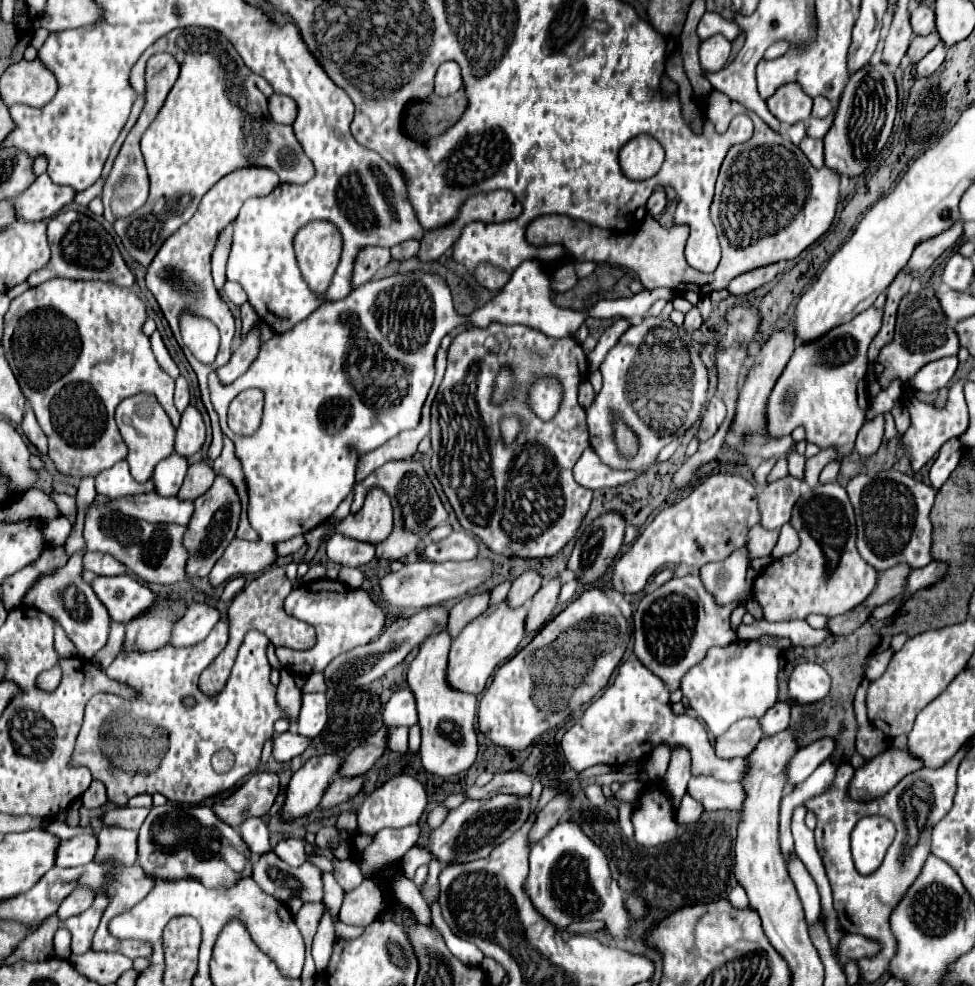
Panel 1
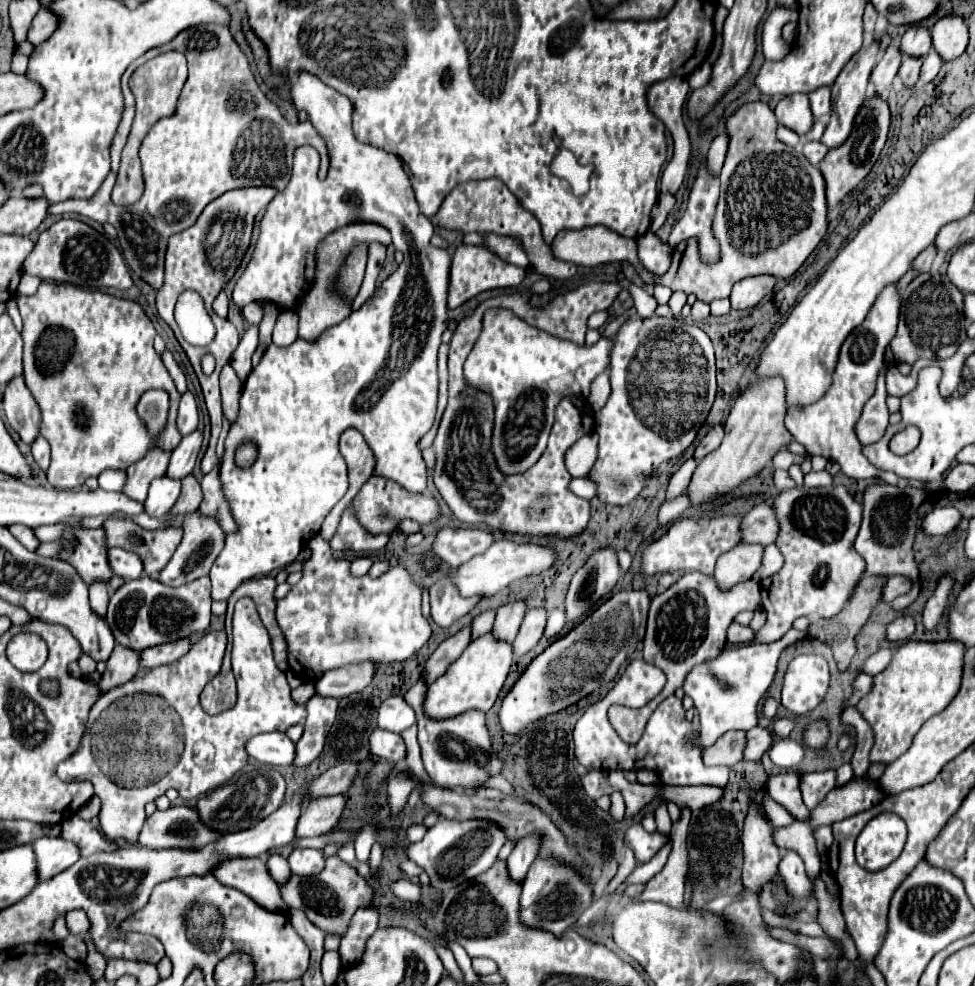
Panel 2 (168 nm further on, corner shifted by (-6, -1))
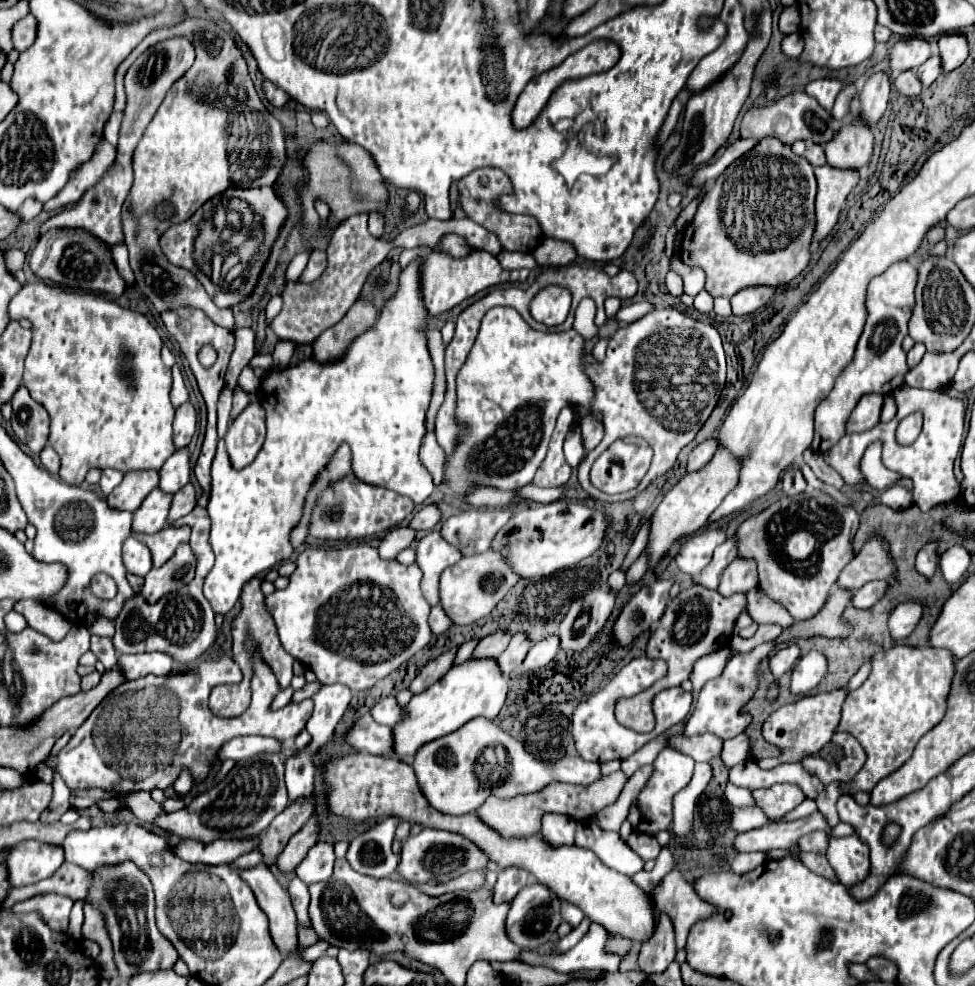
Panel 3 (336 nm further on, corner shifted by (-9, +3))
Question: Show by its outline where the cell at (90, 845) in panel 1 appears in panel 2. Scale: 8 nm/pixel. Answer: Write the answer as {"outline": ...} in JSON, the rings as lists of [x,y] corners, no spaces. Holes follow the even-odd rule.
{"outline":[[[38,838],[32,842],[32,850],[36,854],[36,874],[40,882],[60,874],[80,858],[76,846],[62,838]]]}

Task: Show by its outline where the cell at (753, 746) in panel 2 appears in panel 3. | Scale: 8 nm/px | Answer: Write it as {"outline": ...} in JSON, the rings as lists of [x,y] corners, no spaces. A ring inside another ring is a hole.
{"outline":[[[739,734],[737,738],[731,738],[731,740],[725,740],[723,744],[723,762],[727,766],[735,766],[739,762],[745,762],[751,754],[751,742],[749,742],[749,736],[747,734]]]}

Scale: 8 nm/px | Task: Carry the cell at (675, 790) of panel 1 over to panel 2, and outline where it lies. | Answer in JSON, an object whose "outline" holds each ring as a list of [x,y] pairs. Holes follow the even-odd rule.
{"outline":[[[682,810],[682,820],[672,826],[670,832],[670,856],[666,866],[646,884],[642,900],[662,902],[670,908],[682,908],[684,882],[688,874],[688,850],[686,850],[686,828],[690,810]]]}

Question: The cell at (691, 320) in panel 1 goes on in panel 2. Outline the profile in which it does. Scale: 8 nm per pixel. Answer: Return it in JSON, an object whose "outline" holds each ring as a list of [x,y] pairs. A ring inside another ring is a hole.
{"outline":[[[696,300],[694,306],[692,306],[692,320],[696,324],[702,324],[708,316],[710,316],[710,306],[704,304],[704,302],[700,302],[700,300]]]}

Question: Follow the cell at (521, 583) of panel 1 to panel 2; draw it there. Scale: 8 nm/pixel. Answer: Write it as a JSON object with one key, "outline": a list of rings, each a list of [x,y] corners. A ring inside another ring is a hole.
{"outline":[[[516,602],[516,606],[502,606],[496,612],[496,620],[492,626],[494,638],[500,642],[512,642],[518,634],[524,614],[526,614],[526,606],[522,602]]]}

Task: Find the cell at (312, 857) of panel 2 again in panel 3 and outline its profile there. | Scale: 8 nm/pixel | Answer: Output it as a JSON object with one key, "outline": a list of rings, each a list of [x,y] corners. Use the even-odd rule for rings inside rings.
{"outline":[[[317,842],[311,846],[307,856],[301,860],[301,864],[295,868],[295,874],[309,886],[321,880],[329,880],[333,874],[333,844],[329,842]]]}

